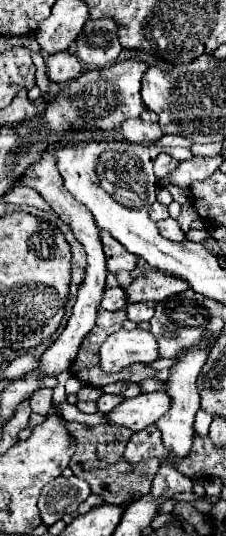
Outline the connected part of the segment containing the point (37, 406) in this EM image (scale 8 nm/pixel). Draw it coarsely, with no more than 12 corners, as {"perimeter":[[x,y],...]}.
{"perimeter":[[53,389],[31,395],[33,413],[49,413]]}

